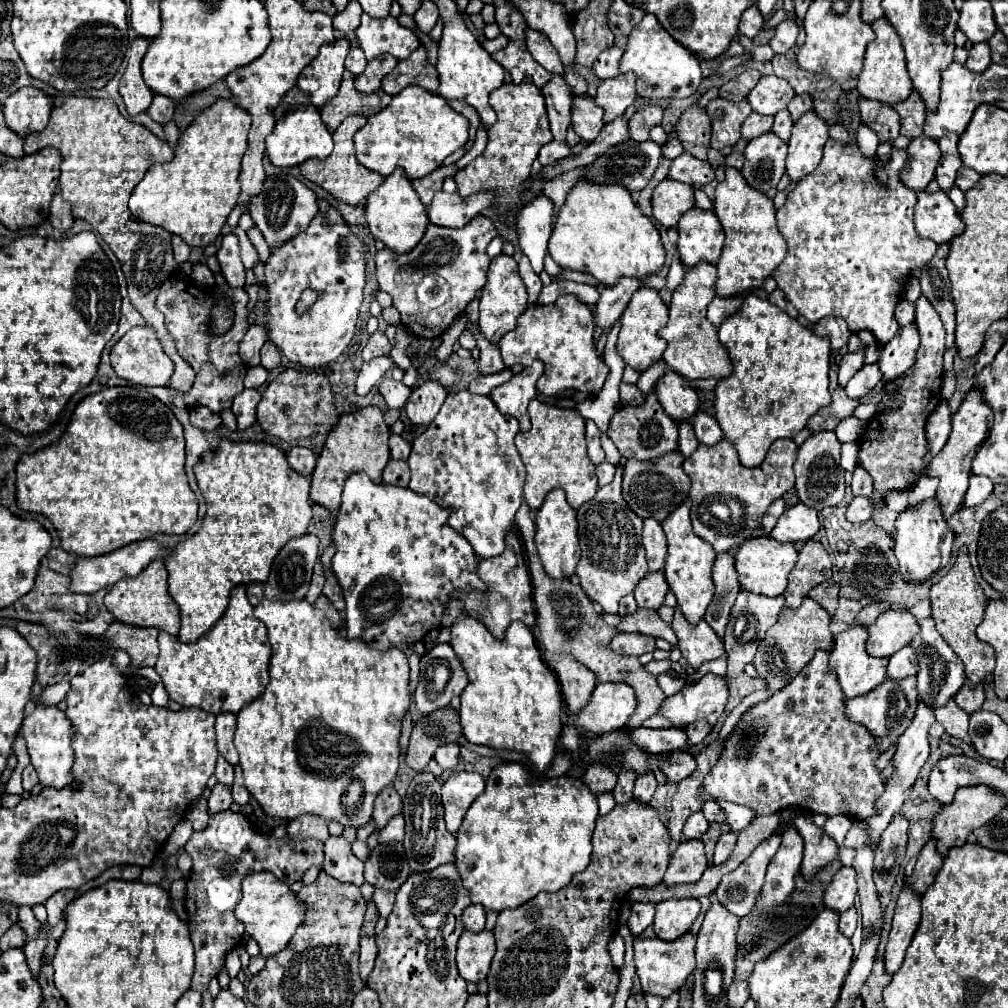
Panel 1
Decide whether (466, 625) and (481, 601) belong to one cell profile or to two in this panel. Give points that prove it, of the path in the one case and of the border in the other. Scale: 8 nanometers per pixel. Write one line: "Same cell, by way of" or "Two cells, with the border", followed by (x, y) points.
Two cells, with the border (450, 628), (463, 611), (484, 622), (488, 630), (496, 638), (503, 638), (508, 626), (516, 620), (534, 628)

